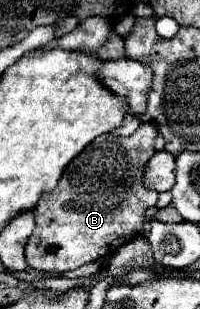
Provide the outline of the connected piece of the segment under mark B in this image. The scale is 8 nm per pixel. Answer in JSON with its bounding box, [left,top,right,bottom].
[25,121,157,271]

